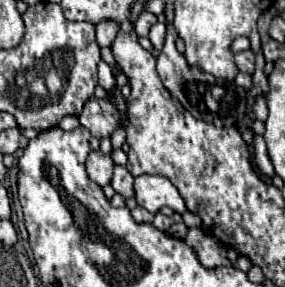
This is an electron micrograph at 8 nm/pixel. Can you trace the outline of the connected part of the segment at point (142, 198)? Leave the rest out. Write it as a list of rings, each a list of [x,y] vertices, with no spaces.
[[[160,175],[134,177],[134,199],[140,207],[148,209],[150,213],[158,213],[160,207],[170,207],[178,213],[186,211],[186,205],[178,195],[176,187]]]

